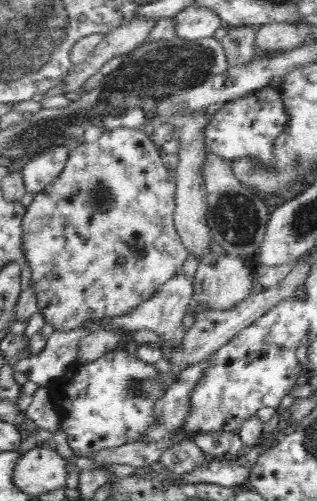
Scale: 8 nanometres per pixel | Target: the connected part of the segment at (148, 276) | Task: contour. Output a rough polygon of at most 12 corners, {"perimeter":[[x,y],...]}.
{"perimeter":[[145,128],[76,143],[20,248],[40,316],[125,316],[182,272]]}

